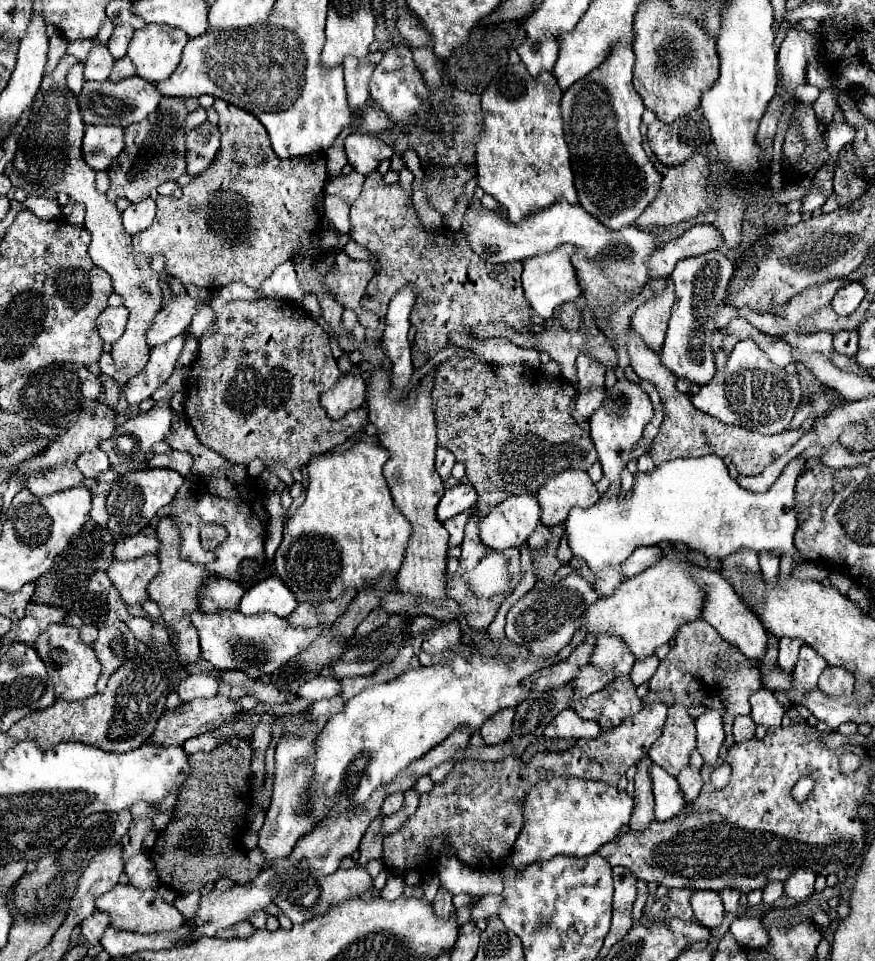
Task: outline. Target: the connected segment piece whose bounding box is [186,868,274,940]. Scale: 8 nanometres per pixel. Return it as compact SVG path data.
M266 868L260 872L260 876L244 886L234 886L230 890L212 890L210 894L202 896L200 898L200 904L198 904L198 910L196 910L196 916L186 920L186 924L190 926L190 936L194 940L202 938L202 936L214 936L218 930L222 928L228 928L228 926L234 926L242 920L248 920L254 912L258 910L264 910L266 906L272 904L274 900L274 888L272 888L272 880L274 880L274 874Z

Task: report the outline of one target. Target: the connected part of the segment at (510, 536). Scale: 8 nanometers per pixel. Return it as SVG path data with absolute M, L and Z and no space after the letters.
M534 494L510 496L478 522L480 540L492 550L508 550L528 540L540 524L540 506Z

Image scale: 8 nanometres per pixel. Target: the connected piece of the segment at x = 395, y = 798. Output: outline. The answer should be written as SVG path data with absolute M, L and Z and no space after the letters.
M398 792L398 794L390 794L384 804L382 804L382 814L384 816L392 816L394 812L398 812L402 808L402 800L404 800L404 794Z

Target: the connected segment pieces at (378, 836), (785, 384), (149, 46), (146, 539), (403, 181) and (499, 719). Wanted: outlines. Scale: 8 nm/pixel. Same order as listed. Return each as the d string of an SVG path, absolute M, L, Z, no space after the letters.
M380 814L380 816L376 816L370 822L370 826L368 826L368 830L366 830L366 834L364 834L362 842L360 842L360 860L358 860L358 866L364 866L370 860L382 860L382 856L384 856L382 818L384 816Z
M742 340L734 346L726 366L714 374L714 380L692 396L696 410L724 422L742 426L750 432L780 434L788 428L798 404L802 400L800 382L796 374L788 374L784 368L776 368L764 350L752 340Z
M148 24L146 28L136 30L134 38L130 40L130 46L128 46L128 58L132 60L132 64L136 68L136 76L146 82L152 82L152 84L168 80L168 76L172 76L172 72L180 64L182 48L186 42L188 42L188 36L182 30L166 28L164 24Z
M140 532L130 538L122 538L114 546L116 560L134 560L134 558L156 554L156 552L158 552L158 538L156 534L146 534L146 532Z
M404 167L399 172L399 184L407 195L412 195L413 193L412 191L413 179L414 179L414 176L407 167Z
M514 708L498 712L498 716L492 716L486 720L486 724L480 728L484 744L500 744L504 742L512 732L512 720L514 720Z

